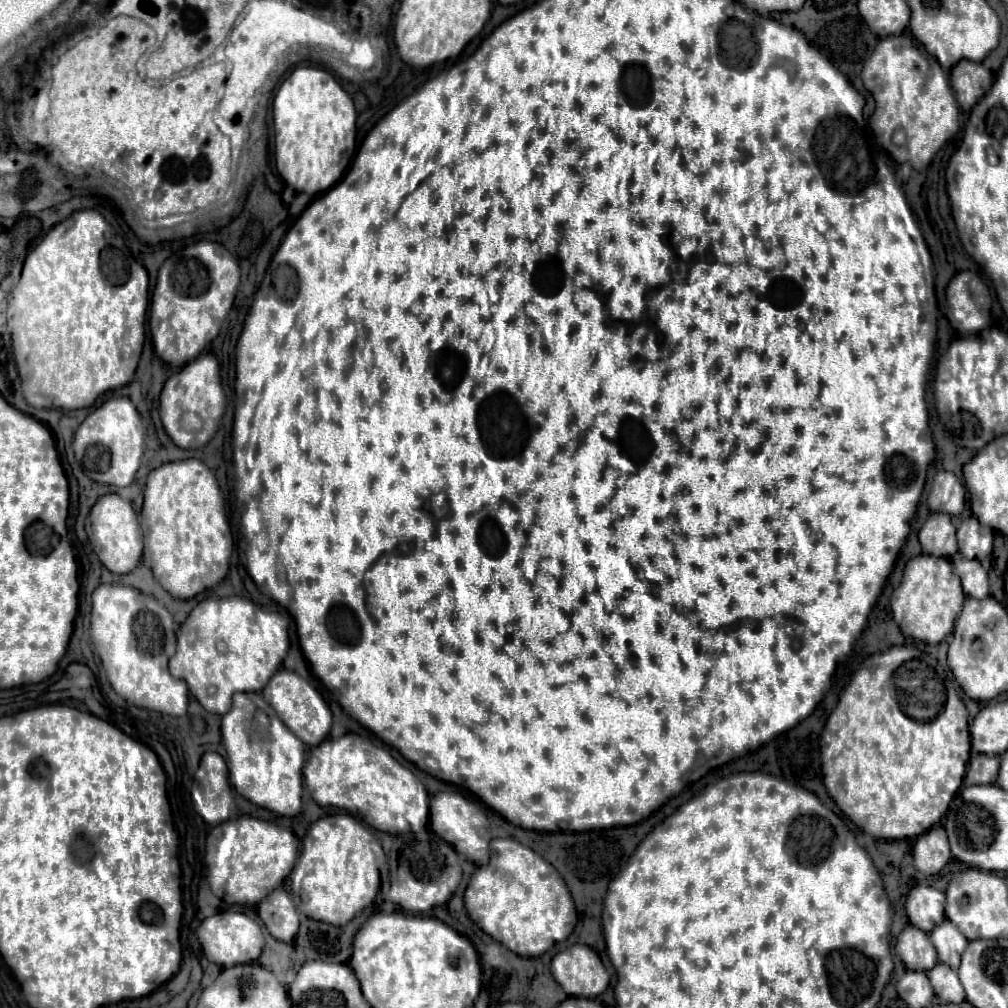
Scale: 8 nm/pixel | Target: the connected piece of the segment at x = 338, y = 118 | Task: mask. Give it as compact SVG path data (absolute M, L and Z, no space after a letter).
M315 67L293 69L273 99L275 161L285 183L309 195L333 187L355 155L356 119L353 99L331 73Z

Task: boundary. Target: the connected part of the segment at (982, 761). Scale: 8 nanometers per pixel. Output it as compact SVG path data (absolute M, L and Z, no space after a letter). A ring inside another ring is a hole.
M973 753L971 761L967 765L967 773L965 773L963 785L993 783L997 779L997 771L999 771L999 757Z

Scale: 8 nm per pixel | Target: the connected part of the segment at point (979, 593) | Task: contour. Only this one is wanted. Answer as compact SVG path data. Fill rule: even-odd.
M955 557L953 559L953 571L959 575L963 591L967 597L975 597L975 599L989 597L987 571L981 567L979 561Z

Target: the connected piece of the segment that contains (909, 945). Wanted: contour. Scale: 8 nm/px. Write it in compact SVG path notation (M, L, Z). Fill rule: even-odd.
M907 925L899 937L895 951L899 959L907 965L907 969L913 971L929 971L937 963L935 947L929 941L929 935L921 929L915 929L913 925Z

